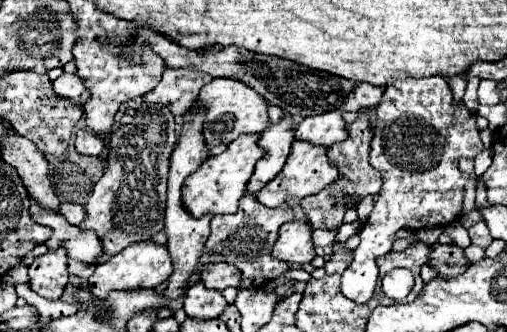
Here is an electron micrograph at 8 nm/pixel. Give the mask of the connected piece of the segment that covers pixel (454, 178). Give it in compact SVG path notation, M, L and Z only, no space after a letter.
M405 78L385 86L371 142L371 166L381 172L383 188L359 232L361 244L353 250L353 260L341 276L341 292L349 300L365 304L373 296L379 276L375 260L391 250L397 230L443 228L463 214L465 184L471 178L477 180L477 176L461 172L457 162L461 156L473 158L481 150L483 142L475 126L475 114L463 102L453 100L453 90L445 78Z

